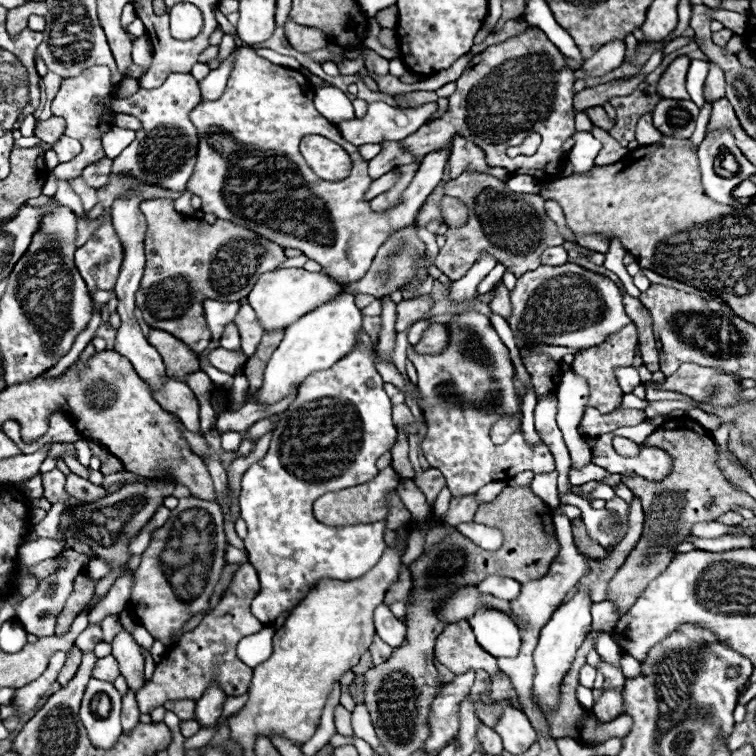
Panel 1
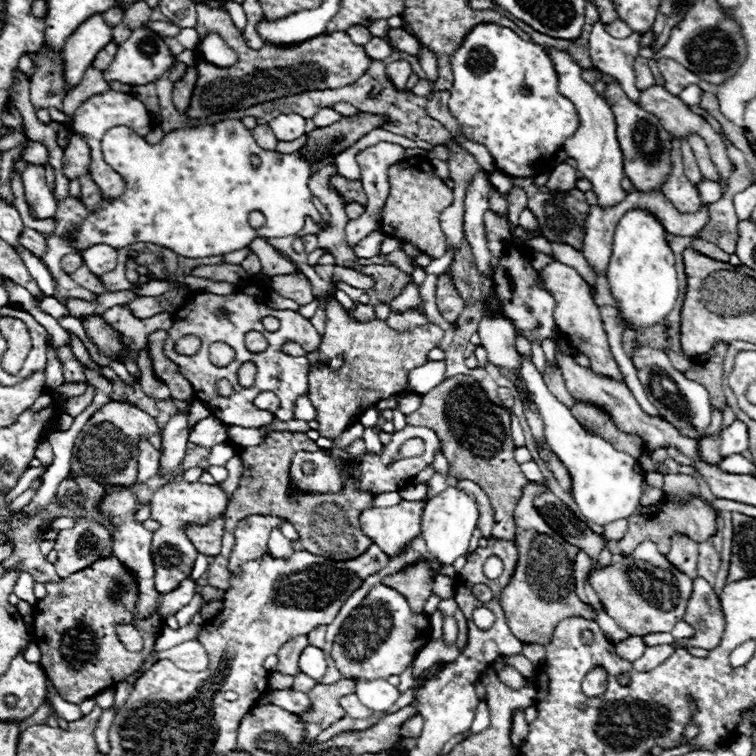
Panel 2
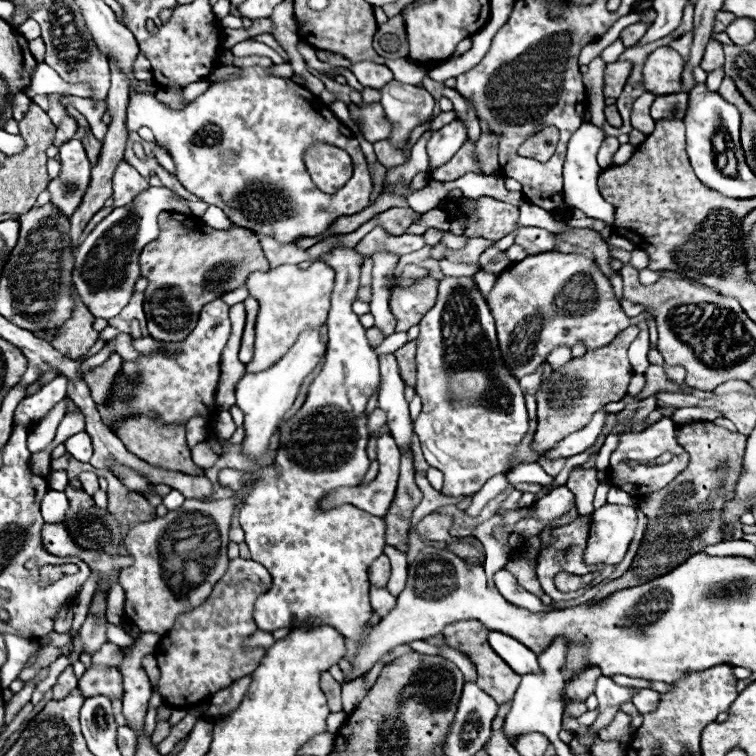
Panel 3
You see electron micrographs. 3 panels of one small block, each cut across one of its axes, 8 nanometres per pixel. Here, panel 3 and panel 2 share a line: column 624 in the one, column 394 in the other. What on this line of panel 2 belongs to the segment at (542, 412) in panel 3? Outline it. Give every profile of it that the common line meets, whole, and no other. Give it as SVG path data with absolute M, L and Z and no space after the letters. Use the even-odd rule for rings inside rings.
M332 300L326 306L326 332L322 334L320 352L326 358L310 358L308 374L308 398L316 408L316 422L320 436L336 438L348 426L358 422L358 416L374 406L376 402L390 398L394 394L406 396L406 372L418 364L426 364L426 356L442 340L444 332L436 324L424 324L408 332L396 332L384 320L358 322L350 318L342 306ZM336 354L346 356L346 366L340 372L330 372L326 368L316 368L316 362L334 358Z

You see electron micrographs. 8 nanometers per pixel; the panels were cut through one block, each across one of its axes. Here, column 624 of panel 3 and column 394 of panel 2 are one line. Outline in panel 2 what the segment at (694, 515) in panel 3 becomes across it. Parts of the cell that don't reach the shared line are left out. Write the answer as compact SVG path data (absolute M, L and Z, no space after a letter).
M416 562L408 568L404 568L402 572L384 576L382 584L402 592L408 598L410 608L414 608L414 612L422 612L424 602L432 594L434 570L430 568L428 562Z

